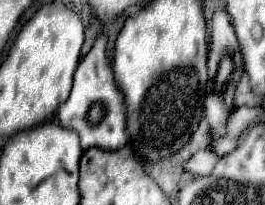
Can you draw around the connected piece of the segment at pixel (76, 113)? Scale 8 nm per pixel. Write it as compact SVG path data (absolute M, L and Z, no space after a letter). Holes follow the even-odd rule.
M99 36L93 44L93 48L89 50L89 54L81 60L81 64L75 70L75 82L73 82L73 90L71 96L65 104L61 104L57 116L59 116L59 124L65 128L71 128L79 134L81 138L81 148L103 148L103 150L117 150L123 148L129 142L127 136L127 128L125 128L125 106L123 106L123 96L113 80L113 68L109 66L109 60L105 56L105 46L107 46L107 38ZM93 106L101 106L103 116L97 122L89 120L89 112Z

